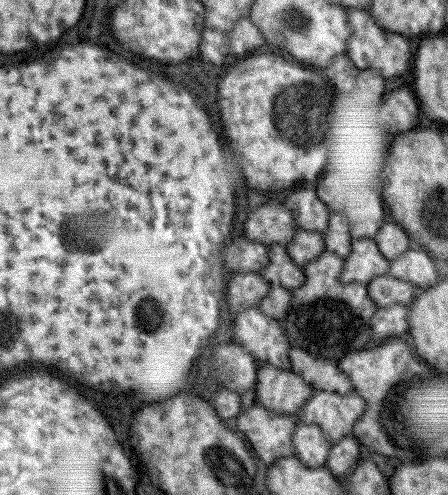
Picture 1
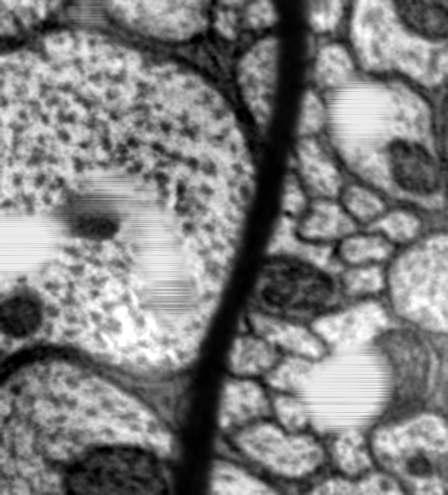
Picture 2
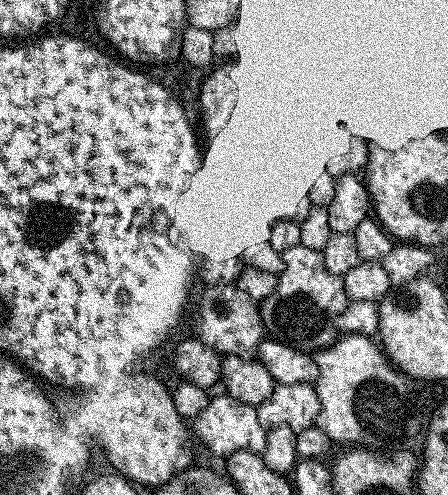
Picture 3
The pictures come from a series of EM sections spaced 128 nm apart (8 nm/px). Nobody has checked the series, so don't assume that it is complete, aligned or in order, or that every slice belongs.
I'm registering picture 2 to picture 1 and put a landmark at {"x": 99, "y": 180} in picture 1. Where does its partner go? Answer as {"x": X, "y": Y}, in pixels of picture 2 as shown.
{"x": 101, "y": 163}

